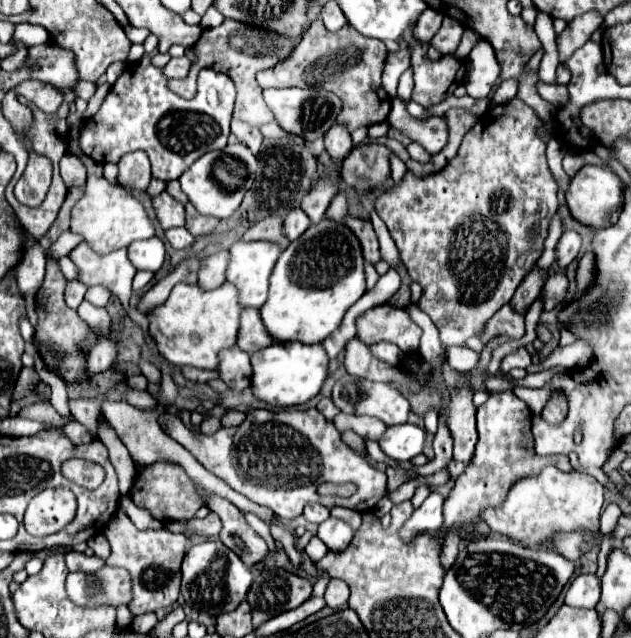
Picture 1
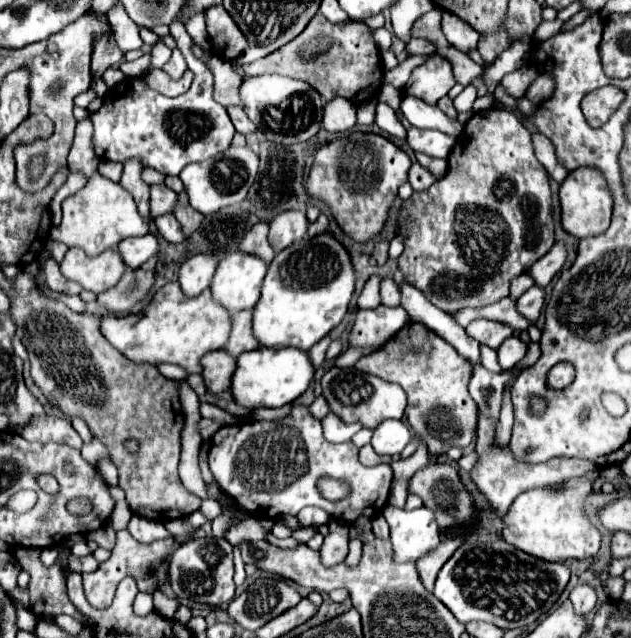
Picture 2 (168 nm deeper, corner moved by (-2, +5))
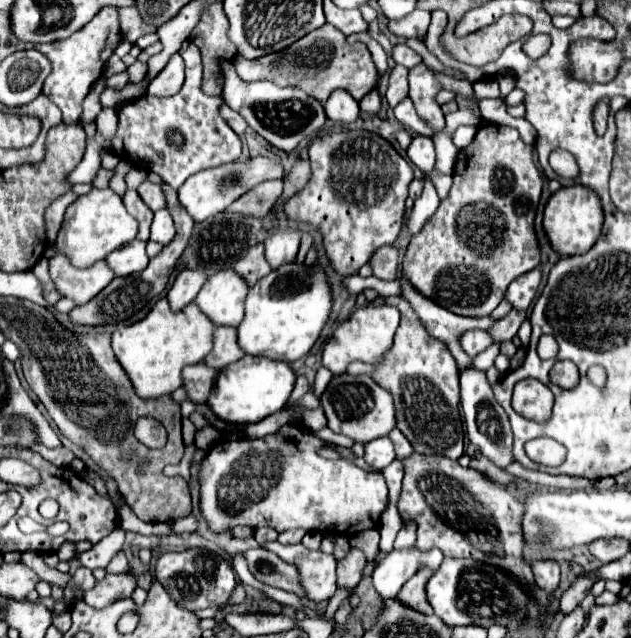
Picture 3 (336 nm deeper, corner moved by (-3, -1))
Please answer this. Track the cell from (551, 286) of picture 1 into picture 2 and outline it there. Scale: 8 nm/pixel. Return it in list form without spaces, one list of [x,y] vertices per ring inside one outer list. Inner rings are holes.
[[[531,286],[519,300],[517,300],[517,310],[521,316],[529,316],[529,320],[537,320],[545,302],[545,290],[539,286]]]

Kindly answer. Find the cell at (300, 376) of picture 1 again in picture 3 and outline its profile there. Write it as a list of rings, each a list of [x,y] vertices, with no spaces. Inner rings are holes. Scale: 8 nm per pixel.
[[[244,356],[242,360],[226,366],[226,370],[218,372],[218,382],[214,386],[214,394],[210,394],[208,406],[228,422],[250,424],[260,422],[262,418],[286,408],[288,398],[296,384],[296,372],[288,362]]]

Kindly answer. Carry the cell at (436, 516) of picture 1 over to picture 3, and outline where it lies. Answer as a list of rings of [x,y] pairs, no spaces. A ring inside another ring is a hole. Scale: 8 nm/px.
[[[418,546],[392,550],[386,558],[376,566],[372,580],[374,588],[382,598],[392,598],[400,592],[402,584],[420,568],[436,570],[442,562],[444,554],[440,550],[420,550]]]

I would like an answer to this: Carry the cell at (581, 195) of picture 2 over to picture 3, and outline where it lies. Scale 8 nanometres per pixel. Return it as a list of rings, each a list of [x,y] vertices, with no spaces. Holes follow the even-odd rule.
[[[582,184],[560,188],[556,194],[552,194],[544,210],[544,230],[552,242],[552,248],[560,256],[576,256],[590,250],[602,234],[602,224],[604,210],[600,196]]]

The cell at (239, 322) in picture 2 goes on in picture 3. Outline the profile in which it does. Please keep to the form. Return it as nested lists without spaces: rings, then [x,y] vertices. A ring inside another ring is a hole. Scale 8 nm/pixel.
[[[218,326],[214,332],[214,350],[206,356],[204,364],[214,366],[216,370],[222,370],[232,362],[238,362],[242,356],[244,356],[244,350],[238,346],[236,328]]]

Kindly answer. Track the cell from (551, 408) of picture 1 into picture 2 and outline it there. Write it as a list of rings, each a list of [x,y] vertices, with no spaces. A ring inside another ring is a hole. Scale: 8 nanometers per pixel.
[[[559,362],[551,368],[547,382],[551,388],[565,388],[573,382],[573,378],[575,378],[575,368],[569,362]]]

